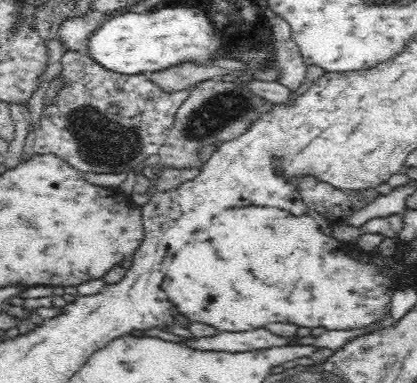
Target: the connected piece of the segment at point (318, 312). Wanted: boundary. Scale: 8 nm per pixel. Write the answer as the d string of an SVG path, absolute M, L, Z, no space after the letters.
M248 205L248 207L230 207L226 211L222 211L220 215L214 215L214 219L210 221L210 229L198 237L192 235L192 243L186 243L174 257L172 261L162 262L160 270L164 273L161 288L167 295L167 298L173 303L173 307L178 311L182 321L200 321L216 327L222 331L249 330L250 328L265 327L268 322L292 320L296 322L297 328L307 328L313 333L319 331L352 331L365 330L367 333L370 327L380 322L392 322L392 300L393 292L392 283L388 283L388 279L378 277L370 271L370 267L366 265L358 265L352 259L344 257L340 245L334 239L326 239L322 235L320 227L317 229L318 223L308 214L293 215L284 209L276 209L276 207L259 207L258 205Z

